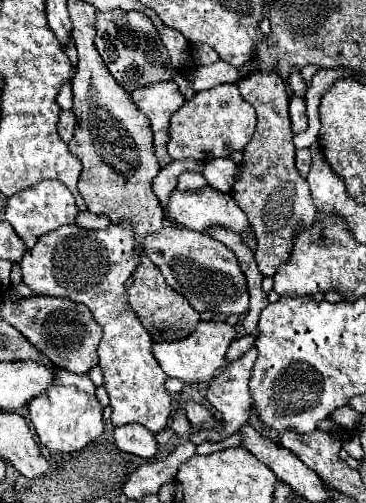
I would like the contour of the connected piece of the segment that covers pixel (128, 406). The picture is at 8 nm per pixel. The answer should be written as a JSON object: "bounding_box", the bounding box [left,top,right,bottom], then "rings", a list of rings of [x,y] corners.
{"bounding_box":[22,222,172,434],"rings":[[[128,222],[110,224],[102,230],[86,230],[76,224],[60,226],[50,234],[44,234],[34,248],[22,256],[22,282],[36,294],[44,296],[68,296],[70,300],[84,304],[102,326],[104,336],[98,346],[98,358],[104,372],[104,388],[110,396],[112,424],[122,426],[138,422],[150,432],[158,434],[166,428],[172,396],[166,392],[166,372],[152,356],[152,338],[138,322],[134,310],[126,298],[126,280],[138,266],[134,230]]]}

